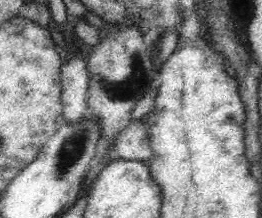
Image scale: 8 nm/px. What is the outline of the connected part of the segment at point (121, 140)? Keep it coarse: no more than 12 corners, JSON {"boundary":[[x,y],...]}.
{"boundary":[[133,120],[119,133],[113,152],[128,162],[152,158],[148,127]]}

